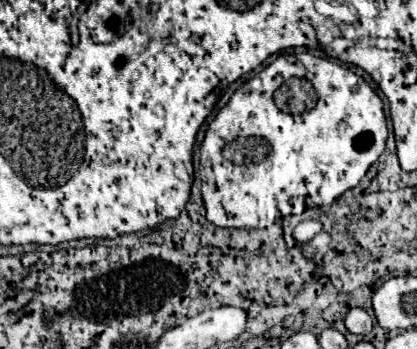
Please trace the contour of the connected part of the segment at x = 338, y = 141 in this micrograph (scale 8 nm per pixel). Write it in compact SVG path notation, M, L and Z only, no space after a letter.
M307 52L281 54L255 78L241 84L207 126L199 152L201 196L207 220L219 228L267 228L281 216L303 214L309 206L330 205L345 190L359 184L369 166L383 154L388 135L383 102L361 76Z

